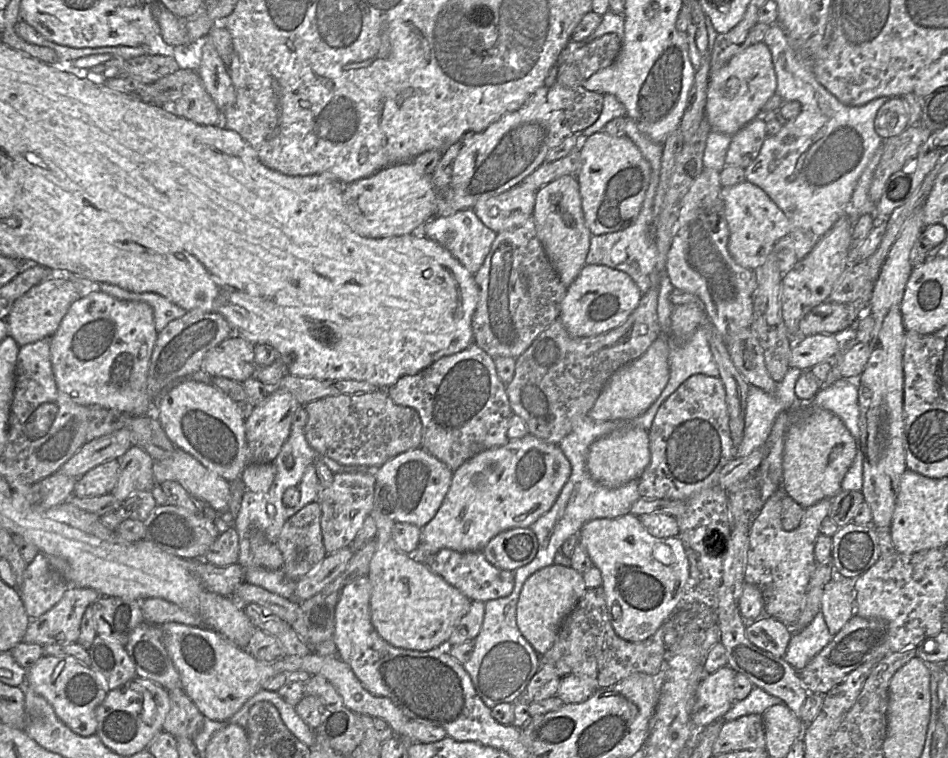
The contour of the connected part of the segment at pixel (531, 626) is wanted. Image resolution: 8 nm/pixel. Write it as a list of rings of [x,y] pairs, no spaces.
[[[556,564],[538,570],[525,581],[517,602],[516,623],[523,637],[539,655],[551,649],[564,620],[586,589],[581,573],[572,567]]]

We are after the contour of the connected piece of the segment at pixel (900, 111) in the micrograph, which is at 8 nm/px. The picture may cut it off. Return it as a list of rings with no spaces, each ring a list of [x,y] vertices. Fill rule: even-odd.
[[[890,98],[875,117],[874,128],[882,139],[901,134],[909,127],[909,111],[903,98]]]

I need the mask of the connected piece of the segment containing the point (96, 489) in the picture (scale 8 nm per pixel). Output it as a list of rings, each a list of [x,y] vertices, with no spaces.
[[[119,460],[106,461],[77,479],[73,494],[78,497],[95,497],[111,493],[119,477]]]

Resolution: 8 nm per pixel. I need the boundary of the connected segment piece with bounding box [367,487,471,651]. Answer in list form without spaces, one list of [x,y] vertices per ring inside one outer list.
[[[380,487],[375,488],[370,515],[377,527],[374,538],[376,549],[367,574],[372,586],[370,598],[372,625],[386,642],[397,648],[428,651],[437,647],[446,647],[453,627],[469,611],[471,601],[441,576],[432,572],[424,563],[416,562],[396,547],[392,529],[397,522],[392,520],[391,512],[393,512],[393,502],[386,500],[386,490]]]

